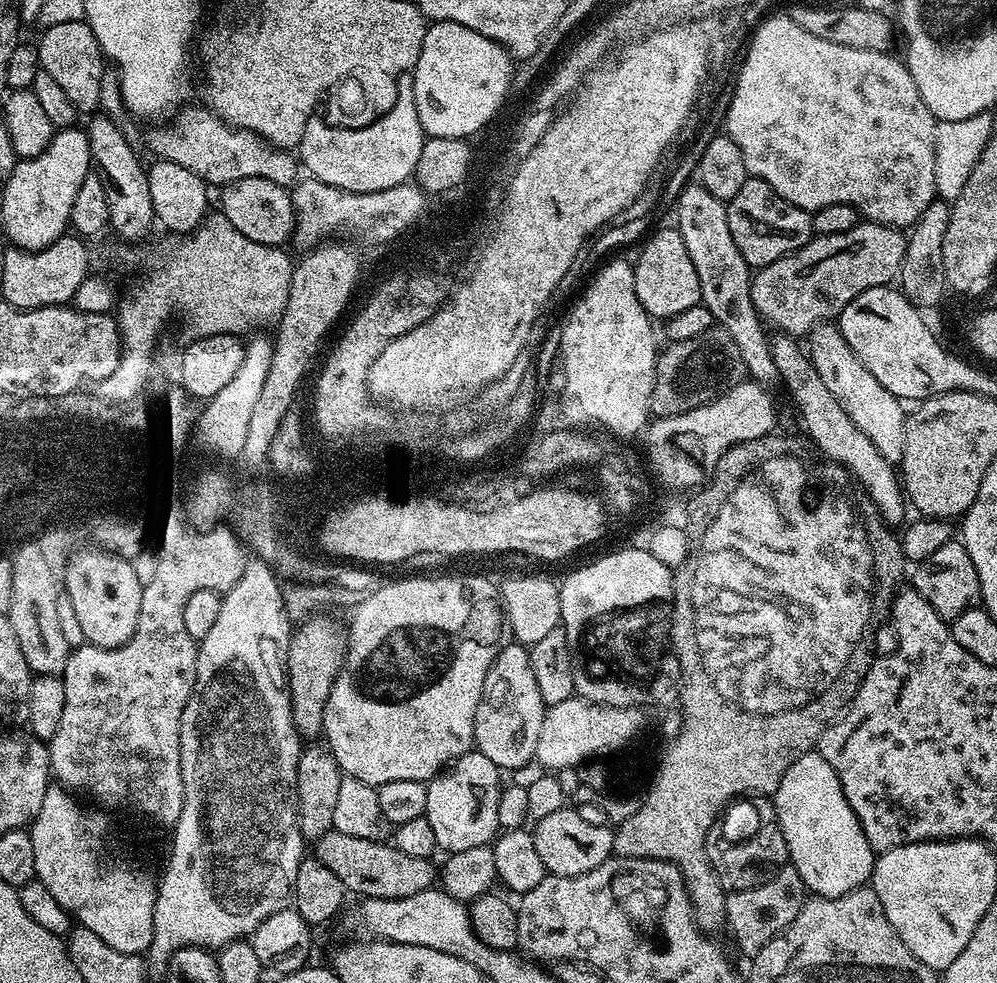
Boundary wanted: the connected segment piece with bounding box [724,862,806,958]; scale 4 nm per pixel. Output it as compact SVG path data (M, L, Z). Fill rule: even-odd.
M790 862L780 868L769 880L756 884L753 888L740 888L737 892L729 891L726 895L726 914L724 920L736 939L736 944L748 958L754 957L794 918L798 918L798 910L802 910L806 899L806 889L798 870Z

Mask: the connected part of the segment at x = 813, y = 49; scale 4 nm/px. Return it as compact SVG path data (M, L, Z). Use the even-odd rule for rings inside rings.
M784 14L784 16L769 15L764 18L755 27L750 39L746 44L746 51L742 56L742 63L739 65L740 73L738 71L734 76L734 86L736 82L736 89L732 92L732 101L728 104L728 117L725 118L724 124L726 127L726 135L734 142L734 146L738 146L738 150L742 150L742 162L746 162L746 170L749 177L766 182L773 188L778 195L786 198L786 202L790 202L794 206L798 206L802 210L814 213L822 210L826 206L838 206L845 204L851 208L855 208L860 213L865 221L874 224L885 224L891 228L899 228L901 230L911 229L919 220L919 216L927 207L931 206L932 202L937 199L936 183L934 182L934 174L936 173L936 125L938 121L930 114L930 110L926 110L926 102L922 102L922 94L918 94L918 86L914 86L914 78L908 73L908 65L904 63L903 59L892 57L888 52L875 52L874 50L854 50L854 46L838 46L838 42L826 42L826 38L818 38L814 34L802 30L802 26L798 26L798 22L792 20L791 15Z

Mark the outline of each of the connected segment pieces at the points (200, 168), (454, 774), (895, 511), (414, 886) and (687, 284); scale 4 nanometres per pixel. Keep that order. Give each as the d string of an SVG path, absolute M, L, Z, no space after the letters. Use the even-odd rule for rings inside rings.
M207 107L187 108L179 113L181 116L177 118L173 128L149 127L152 129L148 132L148 148L153 152L153 157L178 162L178 166L194 170L194 174L198 174L198 178L202 178L209 186L233 184L242 178L266 178L285 186L297 183L298 160L289 149L275 148L273 144L266 143L262 137L247 132L245 128L233 128L232 125L225 124Z
M478 750L467 752L453 760L447 768L427 781L426 810L423 816L434 830L437 849L451 854L458 850L470 850L470 846L482 846L497 835L498 798L502 787L501 769L486 754Z
M777 335L771 341L772 357L774 366L778 366L779 383L788 387L788 392L792 395L797 410L800 411L800 420L804 423L809 438L830 459L836 460L832 462L843 468L845 473L867 492L885 524L889 526L903 525L906 520L906 515L904 516L906 493L897 469L886 458L882 458L882 454L878 454L874 442L870 442L870 438L866 438L866 434L862 434L862 430L858 430L858 426L854 426L854 422L850 422L846 410L842 410L842 406L838 406L838 398L834 398L834 394L830 394L830 390L826 390L826 382L822 382L822 378L818 378L818 370L814 370L805 349L803 352L796 344L799 343L793 337Z
M332 829L315 841L314 856L342 880L349 893L354 892L363 899L404 898L435 885L438 870L431 859L415 858L401 852L394 844L384 843L382 840L351 837Z
M674 226L654 233L645 242L640 257L634 260L632 273L638 302L642 302L648 315L657 321L669 320L674 314L682 314L682 310L690 310L690 306L700 303L694 262L690 262L690 254L686 254L686 242L682 242L682 234Z

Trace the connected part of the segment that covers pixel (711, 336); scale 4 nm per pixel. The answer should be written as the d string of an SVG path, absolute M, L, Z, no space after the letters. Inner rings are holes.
M713 326L706 330L706 334L698 334L698 338L686 338L686 342L669 343L667 347L656 358L652 412L657 417L686 414L711 400L717 400L723 392L745 379L738 346L722 327Z

